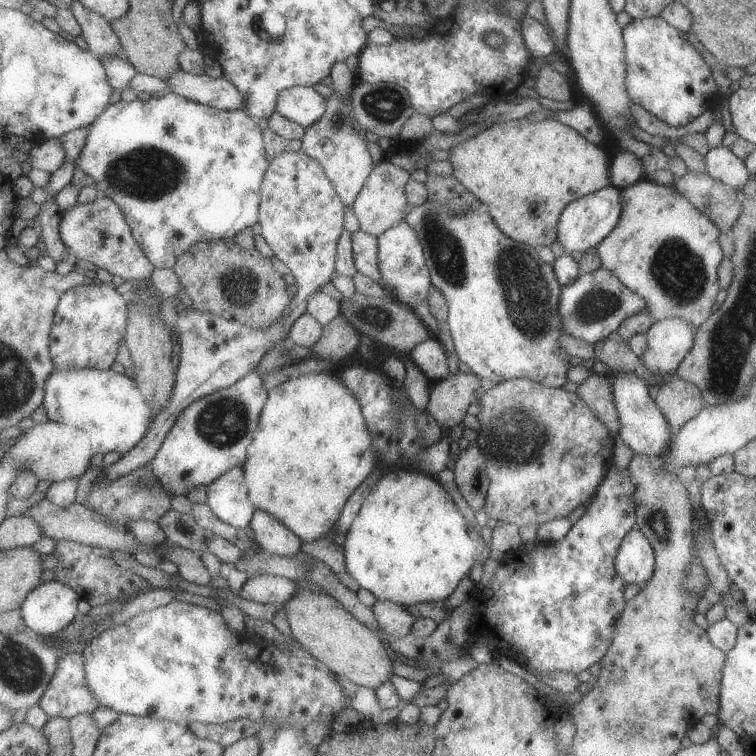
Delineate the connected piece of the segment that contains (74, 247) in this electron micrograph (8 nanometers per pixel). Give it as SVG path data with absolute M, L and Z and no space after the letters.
M103 197L89 204L77 203L71 210L63 212L63 220L61 220L60 233L65 246L71 254L75 254L79 260L89 260L96 267L104 268L110 274L119 276L123 280L146 280L151 281L156 266L151 262L150 257L143 252L142 245L135 240L133 229L127 222L126 212L119 208L111 197Z

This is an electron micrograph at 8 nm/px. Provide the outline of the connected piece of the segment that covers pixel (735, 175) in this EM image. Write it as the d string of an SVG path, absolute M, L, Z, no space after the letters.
M727 147L710 148L704 156L706 173L727 186L740 191L749 172L743 161L737 158Z

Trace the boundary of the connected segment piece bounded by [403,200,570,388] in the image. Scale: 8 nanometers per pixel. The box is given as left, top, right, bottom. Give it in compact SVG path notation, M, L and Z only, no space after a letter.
M425 200L411 208L403 220L413 228L422 246L432 286L444 296L448 310L446 324L454 352L459 361L467 364L471 373L492 383L525 379L549 388L559 388L568 382L565 374L570 367L570 356L559 348L559 338L563 333L557 312L561 285L552 266L541 262L538 248L505 236L484 208L455 214L443 204Z

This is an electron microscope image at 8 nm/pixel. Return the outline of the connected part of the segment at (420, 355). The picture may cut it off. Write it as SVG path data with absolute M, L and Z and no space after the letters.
M430 336L413 347L413 350L409 352L409 358L434 383L449 375L446 353L442 343Z

